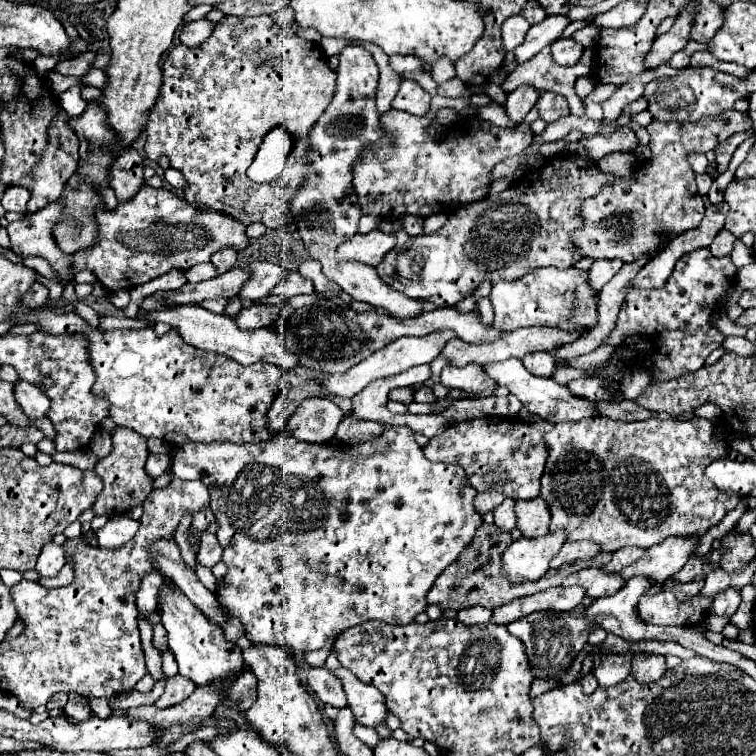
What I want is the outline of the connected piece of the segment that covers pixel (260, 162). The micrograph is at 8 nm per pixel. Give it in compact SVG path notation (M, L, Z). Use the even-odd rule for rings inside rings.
M275 127L269 131L249 167L249 177L259 183L277 179L285 169L285 159L293 151L293 145L295 139L287 129Z

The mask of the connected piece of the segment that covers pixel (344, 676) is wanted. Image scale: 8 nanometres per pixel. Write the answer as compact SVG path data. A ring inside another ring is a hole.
M339 667L333 673L343 683L349 707L351 707L357 723L367 725L367 727L375 727L379 723L385 723L385 715L387 715L385 699L383 699L383 695L375 687L369 687L363 681L359 681L345 667Z

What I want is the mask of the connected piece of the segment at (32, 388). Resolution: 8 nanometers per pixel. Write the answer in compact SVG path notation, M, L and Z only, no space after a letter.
M19 381L15 383L15 389L17 389L17 403L23 407L29 419L41 419L47 415L47 411L51 409L51 399L41 389L37 389L37 385Z

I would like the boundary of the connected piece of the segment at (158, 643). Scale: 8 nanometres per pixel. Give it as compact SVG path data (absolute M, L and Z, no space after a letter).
M161 623L153 625L153 643L155 643L155 647L159 651L167 649L167 631L165 631L165 627Z

